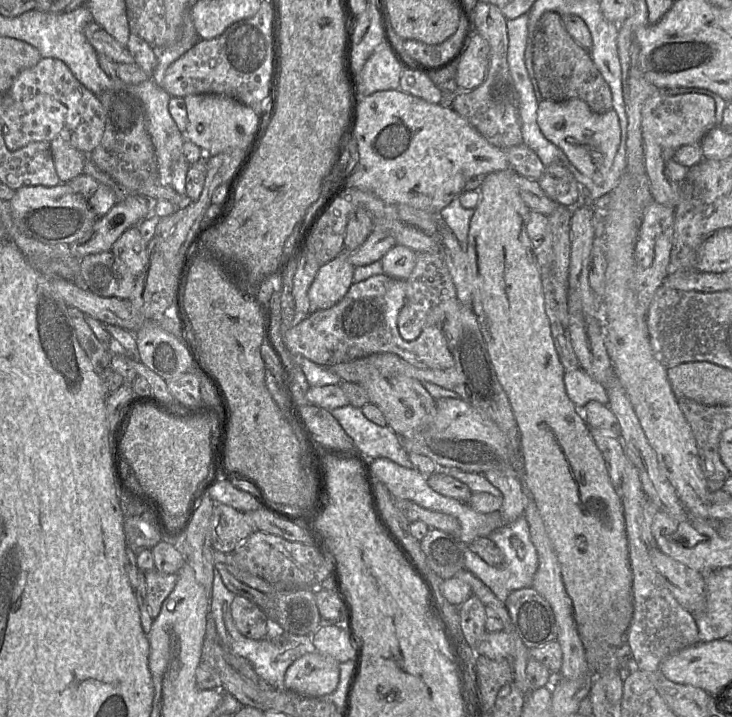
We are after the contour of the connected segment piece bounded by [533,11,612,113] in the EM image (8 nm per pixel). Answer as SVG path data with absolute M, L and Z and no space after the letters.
M547 11L538 20L533 38L533 70L544 100L581 99L595 113L612 109L608 84L593 63L589 51L571 37L556 11Z

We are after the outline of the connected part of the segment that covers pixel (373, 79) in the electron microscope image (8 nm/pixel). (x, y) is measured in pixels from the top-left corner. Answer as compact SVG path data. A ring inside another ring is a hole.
M385 37L363 67L360 93L366 97L377 91L398 89L403 70L401 58Z

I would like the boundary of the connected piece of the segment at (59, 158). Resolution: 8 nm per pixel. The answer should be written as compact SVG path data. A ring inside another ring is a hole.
M54 138L50 141L50 146L55 171L60 183L68 183L73 178L83 174L87 158L85 153L61 138Z

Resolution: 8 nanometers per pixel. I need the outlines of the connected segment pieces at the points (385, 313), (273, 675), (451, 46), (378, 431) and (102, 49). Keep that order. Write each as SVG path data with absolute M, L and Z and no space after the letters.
M304 242L297 244L288 255L282 275L281 305L284 322L293 325L284 330L282 339L293 355L302 355L323 367L346 363L373 354L393 353L418 368L447 369L454 365L454 357L447 348L446 339L439 326L428 326L414 340L405 340L398 330L398 316L406 302L407 285L403 279L387 274L374 275L365 281L352 283L346 295L333 307L310 313L304 319L298 319L292 296L293 279L297 270L298 258Z
M215 569L209 614L215 622L216 632L223 646L223 650L229 649L233 654L247 659L259 677L278 690L285 689L284 677L287 668L303 655L317 652L311 641L311 635L289 634L283 631L282 628L273 628L270 623L270 637L265 637L260 640L246 638L237 630L232 618L231 603L235 596L225 586L220 573Z
M465 15L465 18L460 21L460 24L458 26L458 29L456 32L451 35L449 38L447 38L445 41L443 41L440 44L435 44L435 45L429 45L425 44L420 41L416 40L402 40L400 39L392 30L391 26L389 26L389 35L391 37L391 40L394 44L394 46L407 58L414 58L418 61L421 61L425 64L437 64L441 63L445 60L447 60L450 56L452 56L456 51L458 51L461 46L463 45L466 36L468 34L470 28L470 19L468 16Z
M346 405L330 411L345 433L353 440L355 448L366 458L387 458L396 464L415 469L404 450L401 438L391 427L379 426L368 420L361 409Z
M94 20L84 27L84 34L98 55L104 55L114 63L133 63L134 58L127 47L118 43Z

